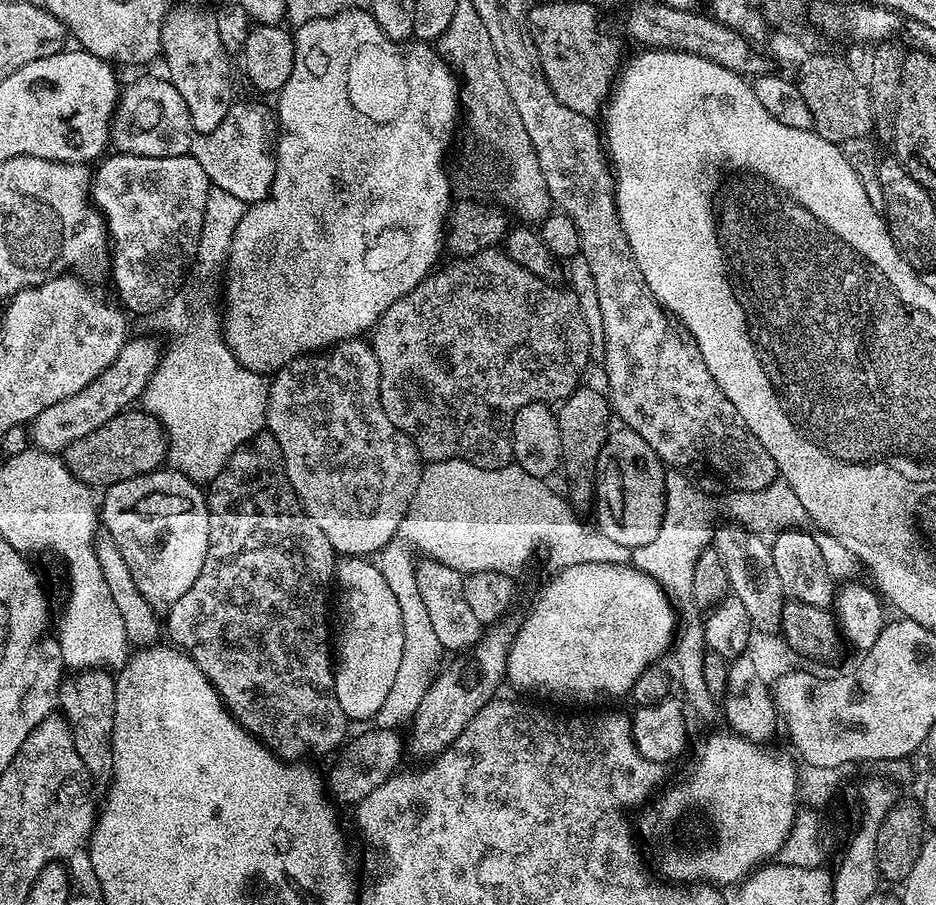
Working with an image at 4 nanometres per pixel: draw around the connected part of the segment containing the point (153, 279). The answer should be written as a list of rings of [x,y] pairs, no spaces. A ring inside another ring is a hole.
[[[113,153],[97,167],[90,180],[90,198],[108,229],[108,267],[112,270],[112,280],[119,298],[117,301],[129,313],[151,315],[174,297],[176,289],[185,279],[185,266],[196,255],[205,218],[206,198],[212,185],[201,164],[192,155],[148,158]]]

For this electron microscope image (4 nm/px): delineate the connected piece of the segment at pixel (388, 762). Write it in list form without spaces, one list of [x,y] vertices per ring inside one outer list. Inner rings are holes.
[[[373,727],[371,731],[364,732],[361,736],[354,737],[355,735],[353,735],[339,749],[338,755],[335,757],[337,760],[333,762],[332,769],[326,772],[326,788],[331,799],[337,805],[349,804],[349,806],[355,806],[359,804],[362,798],[374,794],[374,790],[378,790],[378,786],[386,783],[388,777],[401,767],[399,764],[404,752],[406,756],[405,741],[402,736],[399,736],[401,733],[396,730],[377,727]]]

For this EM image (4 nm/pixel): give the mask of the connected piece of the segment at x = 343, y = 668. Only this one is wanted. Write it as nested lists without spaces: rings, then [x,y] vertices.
[[[350,556],[336,565],[335,587],[340,592],[340,629],[334,632],[334,675],[336,677],[336,697],[338,706],[348,715],[349,721],[356,722],[363,716],[374,718],[386,700],[386,694],[397,677],[403,654],[403,626],[401,610],[397,599],[390,590],[386,578],[376,568],[371,559]]]

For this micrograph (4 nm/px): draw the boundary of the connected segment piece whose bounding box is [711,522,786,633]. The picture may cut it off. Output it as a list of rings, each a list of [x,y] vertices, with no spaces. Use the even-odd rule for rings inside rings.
[[[727,522],[712,533],[711,547],[716,549],[718,558],[726,566],[726,576],[731,595],[737,596],[750,614],[753,629],[762,632],[780,632],[782,606],[786,599],[778,570],[774,567],[771,543],[756,532],[751,532],[735,522]]]

